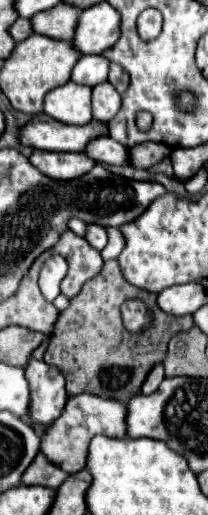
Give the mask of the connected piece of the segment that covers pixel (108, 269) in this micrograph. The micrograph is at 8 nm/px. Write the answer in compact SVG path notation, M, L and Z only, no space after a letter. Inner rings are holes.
M116 260L104 262L104 270L88 280L84 288L70 300L70 306L58 314L58 320L48 334L48 348L44 362L62 370L66 378L68 396L74 394L100 394L104 398L128 402L132 394L140 392L140 386L156 362L162 362L168 340L192 328L192 316L168 316L156 306L156 294L130 286L118 268ZM128 300L140 300L146 304L152 322L144 332L128 332L122 322L120 306Z

